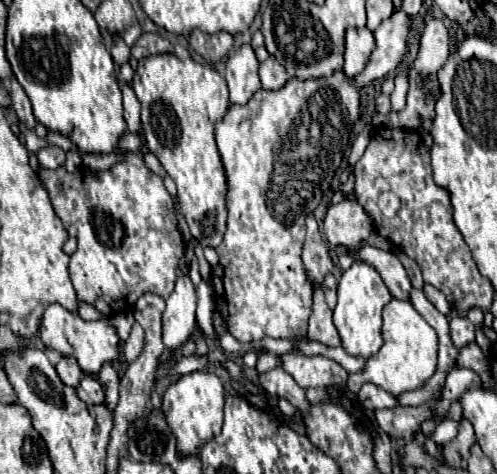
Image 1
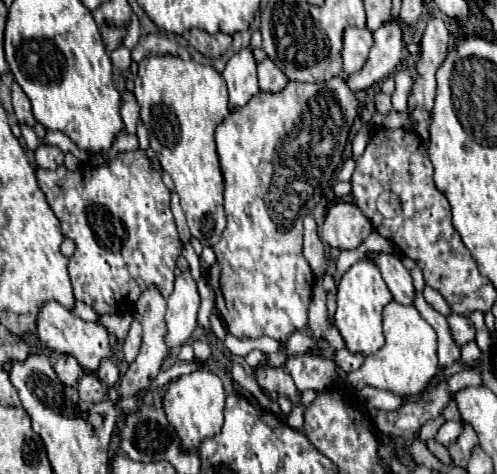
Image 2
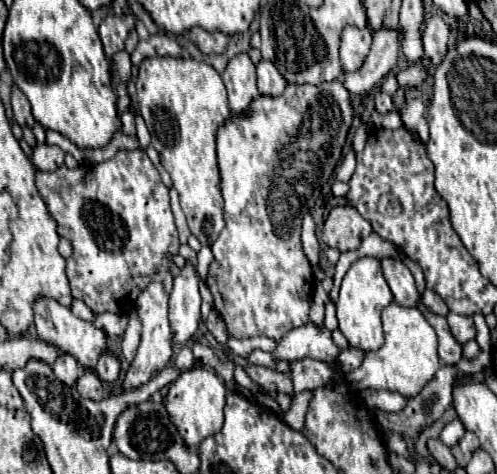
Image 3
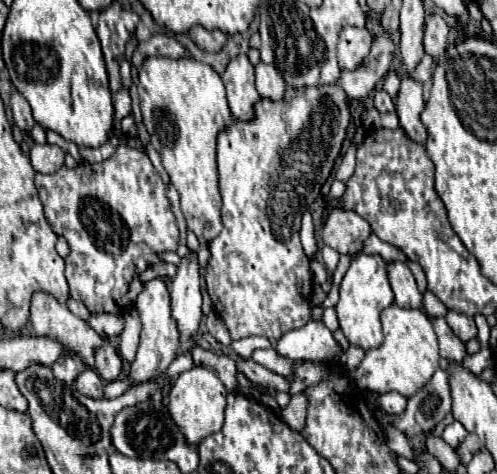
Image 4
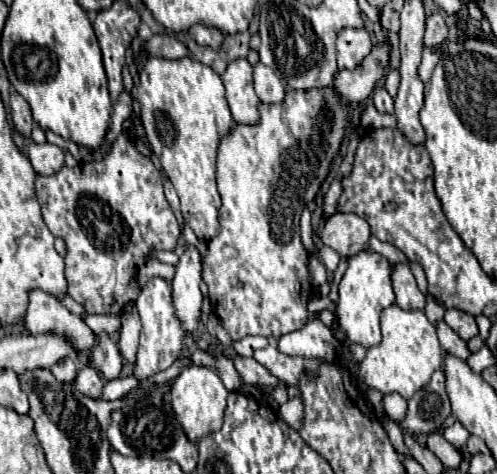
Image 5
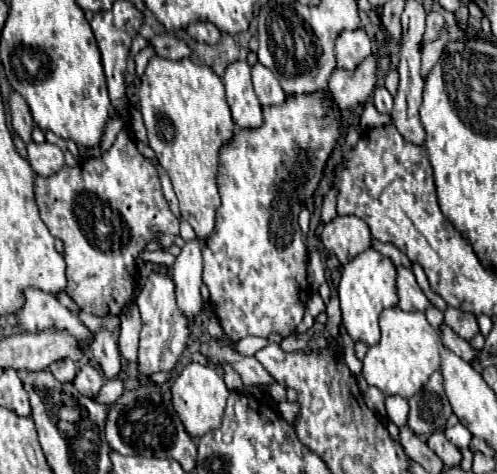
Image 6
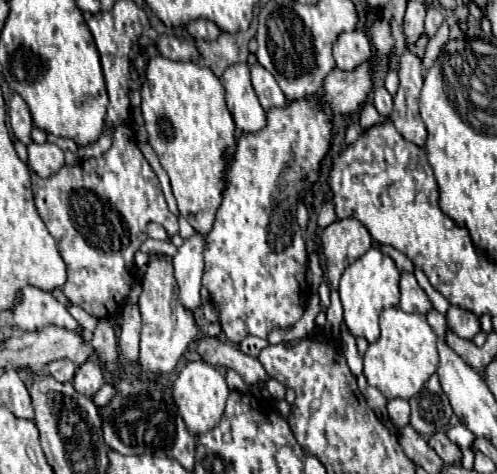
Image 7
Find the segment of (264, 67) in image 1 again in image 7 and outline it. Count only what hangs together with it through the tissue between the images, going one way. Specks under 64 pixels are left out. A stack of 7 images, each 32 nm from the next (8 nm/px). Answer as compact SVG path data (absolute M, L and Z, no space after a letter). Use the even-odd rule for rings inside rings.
M254 64L254 66L250 66L250 76L252 76L254 92L264 110L282 108L286 104L284 92L280 90L280 86L276 84L274 76L268 70L264 70L260 64Z

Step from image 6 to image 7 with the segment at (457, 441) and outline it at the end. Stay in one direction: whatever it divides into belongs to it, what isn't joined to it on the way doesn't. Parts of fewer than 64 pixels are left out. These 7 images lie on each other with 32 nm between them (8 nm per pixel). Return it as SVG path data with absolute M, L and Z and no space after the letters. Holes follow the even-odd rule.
M458 424L458 426L450 428L450 430L448 430L448 438L450 438L452 442L456 442L462 450L464 450L464 448L472 448L472 444L474 444L474 440L476 440L476 436L474 436L468 428L464 428L464 424Z

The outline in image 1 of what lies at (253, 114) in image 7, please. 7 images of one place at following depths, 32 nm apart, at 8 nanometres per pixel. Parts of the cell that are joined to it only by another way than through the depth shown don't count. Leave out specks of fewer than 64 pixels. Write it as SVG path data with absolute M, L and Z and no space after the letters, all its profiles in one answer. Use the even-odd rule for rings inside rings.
M250 44L232 52L232 56L226 62L224 78L226 78L228 90L230 90L230 104L242 106L260 90L258 60L256 60Z

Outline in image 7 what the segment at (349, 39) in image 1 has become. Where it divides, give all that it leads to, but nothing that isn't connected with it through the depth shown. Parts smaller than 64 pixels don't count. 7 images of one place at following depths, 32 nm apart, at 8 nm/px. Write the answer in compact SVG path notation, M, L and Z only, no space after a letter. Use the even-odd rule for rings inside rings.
M362 30L344 32L338 36L332 52L340 70L354 70L370 58L370 40Z

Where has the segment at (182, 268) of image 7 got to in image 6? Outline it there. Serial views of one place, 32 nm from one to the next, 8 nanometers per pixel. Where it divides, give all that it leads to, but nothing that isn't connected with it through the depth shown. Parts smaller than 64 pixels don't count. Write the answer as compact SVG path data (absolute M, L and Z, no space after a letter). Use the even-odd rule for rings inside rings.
M200 238L184 244L176 262L172 266L174 284L176 284L176 300L180 310L194 318L202 310L200 286L202 286L202 242Z

